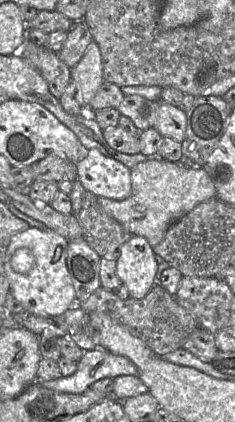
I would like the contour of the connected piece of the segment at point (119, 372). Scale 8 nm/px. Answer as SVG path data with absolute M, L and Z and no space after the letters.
M101 349L85 351L72 376L36 382L56 392L81 394L98 380L138 374L137 366L130 359Z

